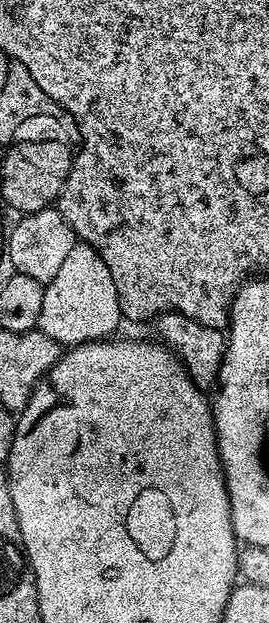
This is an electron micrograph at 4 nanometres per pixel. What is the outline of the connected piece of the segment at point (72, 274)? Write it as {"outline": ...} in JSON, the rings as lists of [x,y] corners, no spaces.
{"outline":[[[77,240],[66,255],[62,268],[44,287],[42,312],[38,316],[38,329],[61,347],[71,348],[82,342],[108,340],[122,323],[118,288],[106,268],[106,260],[90,244]]]}

